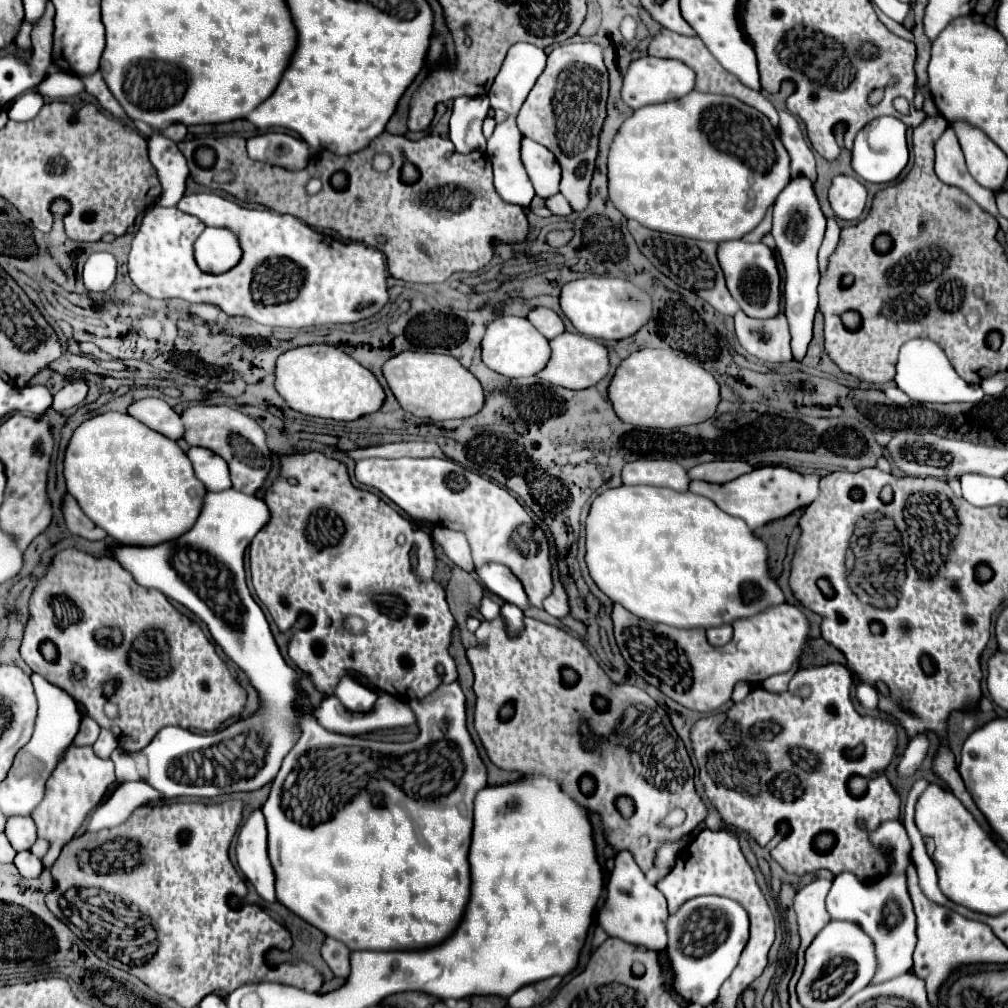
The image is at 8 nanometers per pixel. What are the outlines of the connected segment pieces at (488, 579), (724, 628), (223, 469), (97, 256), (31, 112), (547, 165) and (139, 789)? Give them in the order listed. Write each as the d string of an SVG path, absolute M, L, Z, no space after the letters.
M487 563L481 569L477 569L477 575L485 583L485 587L491 593L499 595L503 601L513 603L513 605L517 605L521 609L529 607L527 595L523 593L523 587L521 587L519 579L515 579L515 575L511 571L507 571L505 565Z
M719 625L719 627L711 627L706 631L707 641L713 647L723 647L731 641L733 637L733 627L731 625Z
M191 447L187 457L193 463L197 479L207 487L207 491L225 491L231 487L227 463L219 455L203 447Z
M93 253L89 255L85 269L83 269L83 281L89 291L107 291L115 281L117 261L111 253Z
M29 91L13 101L13 105L9 109L9 119L29 121L39 113L41 107L43 107L43 97L37 91Z
M523 139L521 141L521 159L523 159L523 167L533 183L535 195L551 197L559 191L557 185L561 179L561 169L549 149L545 149L543 145L539 145L531 139Z
M143 781L121 783L115 789L115 793L95 809L95 813L87 825L87 831L101 831L107 827L117 827L137 807L141 807L149 801L159 801L159 799L163 799L163 795L159 795L159 791L155 791L151 785L147 785Z

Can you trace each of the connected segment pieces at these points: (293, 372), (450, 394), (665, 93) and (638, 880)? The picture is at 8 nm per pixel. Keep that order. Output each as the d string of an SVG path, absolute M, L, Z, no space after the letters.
M305 345L281 353L275 363L275 389L293 411L335 421L353 421L375 413L385 399L375 375L333 345Z
M401 351L383 365L383 377L403 411L433 421L471 417L483 407L481 383L453 357L429 351Z
M639 57L635 59L627 73L623 75L623 87L621 87L621 99L627 107L639 109L643 105L651 103L663 103L671 99L679 99L687 95L693 89L695 83L695 73L681 61L675 59L657 59L657 57Z
M619 855L607 883L605 901L596 913L597 925L605 929L609 937L619 937L625 939L627 943L635 943L653 951L663 951L667 947L665 933L667 915L669 911L665 897L657 891L657 887L647 883L645 875L641 873L631 855Z

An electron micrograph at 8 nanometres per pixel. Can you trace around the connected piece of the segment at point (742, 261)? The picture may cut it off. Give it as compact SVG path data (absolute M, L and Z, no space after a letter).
M723 241L717 247L717 259L725 273L725 283L733 299L739 307L757 319L767 319L779 313L779 299L781 299L781 279L777 261L773 251L763 243L745 243L745 241Z

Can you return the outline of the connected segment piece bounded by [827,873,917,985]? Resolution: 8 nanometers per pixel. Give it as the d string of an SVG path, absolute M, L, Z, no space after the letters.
M841 873L833 879L833 887L827 895L827 913L837 921L853 921L873 939L875 957L879 959L879 971L871 985L883 983L897 975L903 975L913 965L913 949L917 943L915 937L915 913L907 893L905 875L887 875L875 883L875 887L863 885L855 875Z

